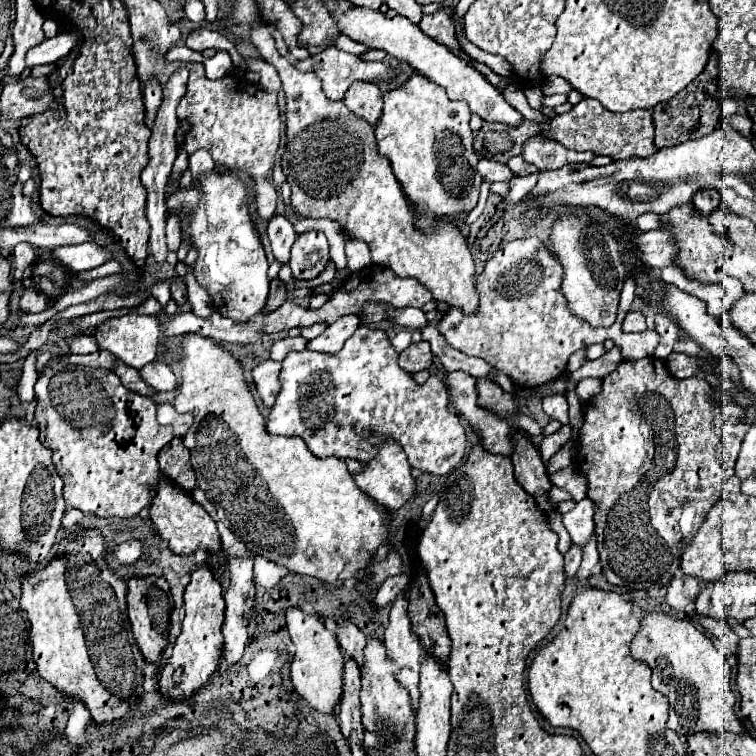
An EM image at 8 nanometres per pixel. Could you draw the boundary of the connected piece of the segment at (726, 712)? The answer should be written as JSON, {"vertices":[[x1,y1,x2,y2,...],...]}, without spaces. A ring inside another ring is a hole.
{"vertices":[[646,613,640,633,632,641,632,657,652,669,652,687,668,697,668,729,678,735,692,733,742,733,744,727,734,713,736,697,732,693,732,673,720,669,712,639,698,631,690,621,672,619,664,613],[712,711,712,715,702,715]]}

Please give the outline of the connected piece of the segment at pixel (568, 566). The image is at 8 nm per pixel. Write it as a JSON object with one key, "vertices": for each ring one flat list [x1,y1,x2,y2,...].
{"vertices":[[572,545,570,551,564,555,564,573,568,577,574,577,578,567,580,567,580,563,582,563,582,551,576,545]]}

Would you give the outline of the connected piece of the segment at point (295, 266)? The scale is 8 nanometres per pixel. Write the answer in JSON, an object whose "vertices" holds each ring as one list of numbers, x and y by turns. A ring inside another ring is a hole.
{"vertices":[[306,231,298,235,296,243,292,245,290,257,290,269,294,279,310,281,318,277,328,261,330,261,328,241,322,231]]}

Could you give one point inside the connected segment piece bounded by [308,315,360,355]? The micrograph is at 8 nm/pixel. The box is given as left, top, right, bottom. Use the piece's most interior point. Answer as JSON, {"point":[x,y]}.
{"point":[335,335]}

